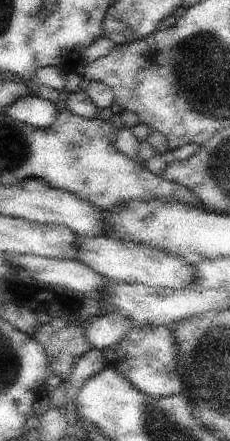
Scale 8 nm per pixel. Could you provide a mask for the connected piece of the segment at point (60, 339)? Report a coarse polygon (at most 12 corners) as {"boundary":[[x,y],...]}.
{"boundary":[[68,324],[38,326],[53,374],[66,383],[89,352],[86,330]]}

